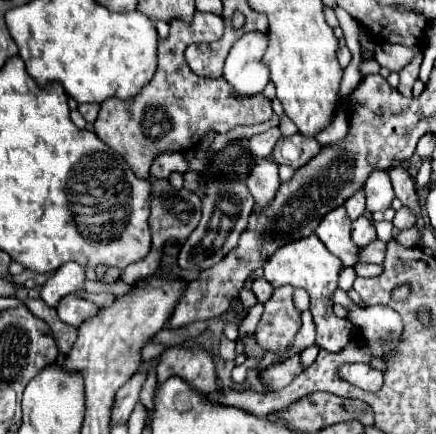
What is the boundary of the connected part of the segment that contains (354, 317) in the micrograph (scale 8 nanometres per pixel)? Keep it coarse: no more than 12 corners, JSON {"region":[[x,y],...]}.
{"region":[[342,289],[334,303],[370,343],[402,333],[390,307],[360,307]]}

